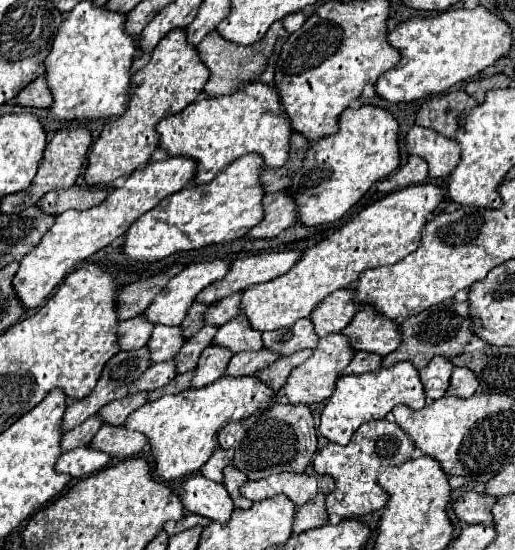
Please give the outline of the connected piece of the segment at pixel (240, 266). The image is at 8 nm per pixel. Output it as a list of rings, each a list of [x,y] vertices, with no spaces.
[[[283,250],[283,252],[265,252],[247,256],[243,260],[235,260],[227,278],[221,282],[213,282],[203,294],[199,294],[199,302],[219,302],[235,292],[241,292],[253,284],[269,282],[275,276],[283,276],[289,272],[297,260],[301,258],[301,250]]]

